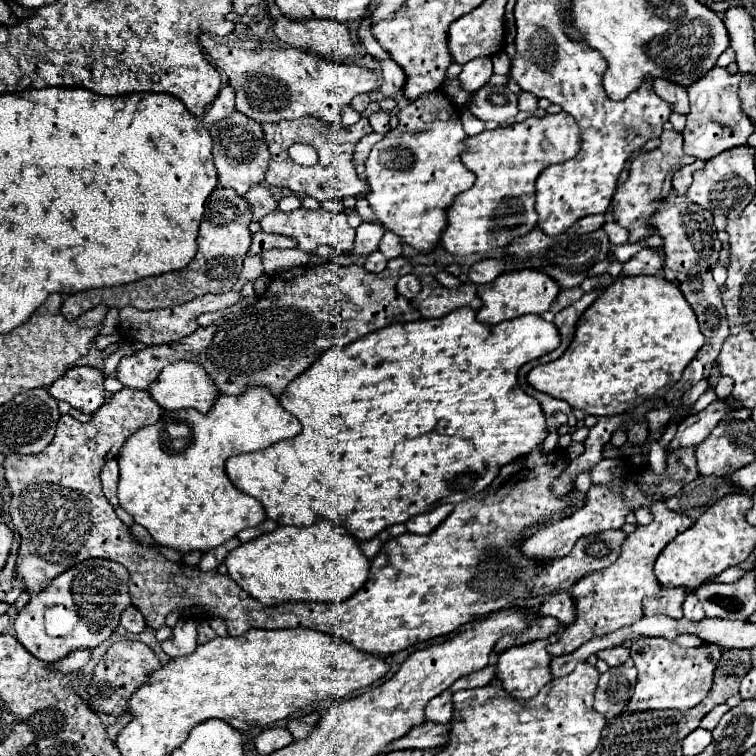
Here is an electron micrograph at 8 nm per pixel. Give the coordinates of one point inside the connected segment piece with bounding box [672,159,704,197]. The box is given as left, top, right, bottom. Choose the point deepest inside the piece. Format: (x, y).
(681, 181)

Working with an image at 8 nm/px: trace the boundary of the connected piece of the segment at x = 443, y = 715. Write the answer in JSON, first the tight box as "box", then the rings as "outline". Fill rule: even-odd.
{"box":[424,691,452,725],"outline":[[[444,691],[438,697],[434,697],[426,705],[424,715],[426,715],[426,721],[446,725],[452,719],[452,693],[450,691]]]}

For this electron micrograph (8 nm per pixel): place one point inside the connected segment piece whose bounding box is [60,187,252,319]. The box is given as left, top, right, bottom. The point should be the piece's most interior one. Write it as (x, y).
(223, 240)

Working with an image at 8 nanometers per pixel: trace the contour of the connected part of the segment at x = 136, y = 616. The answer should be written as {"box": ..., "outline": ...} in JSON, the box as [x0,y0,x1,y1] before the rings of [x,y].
{"box":[120,605,146,633],"outline":[[[130,605],[130,607],[128,607],[124,613],[122,613],[120,625],[122,625],[126,631],[130,631],[130,633],[140,633],[140,631],[144,631],[146,621],[144,621],[142,611],[140,611],[138,607]]]}

